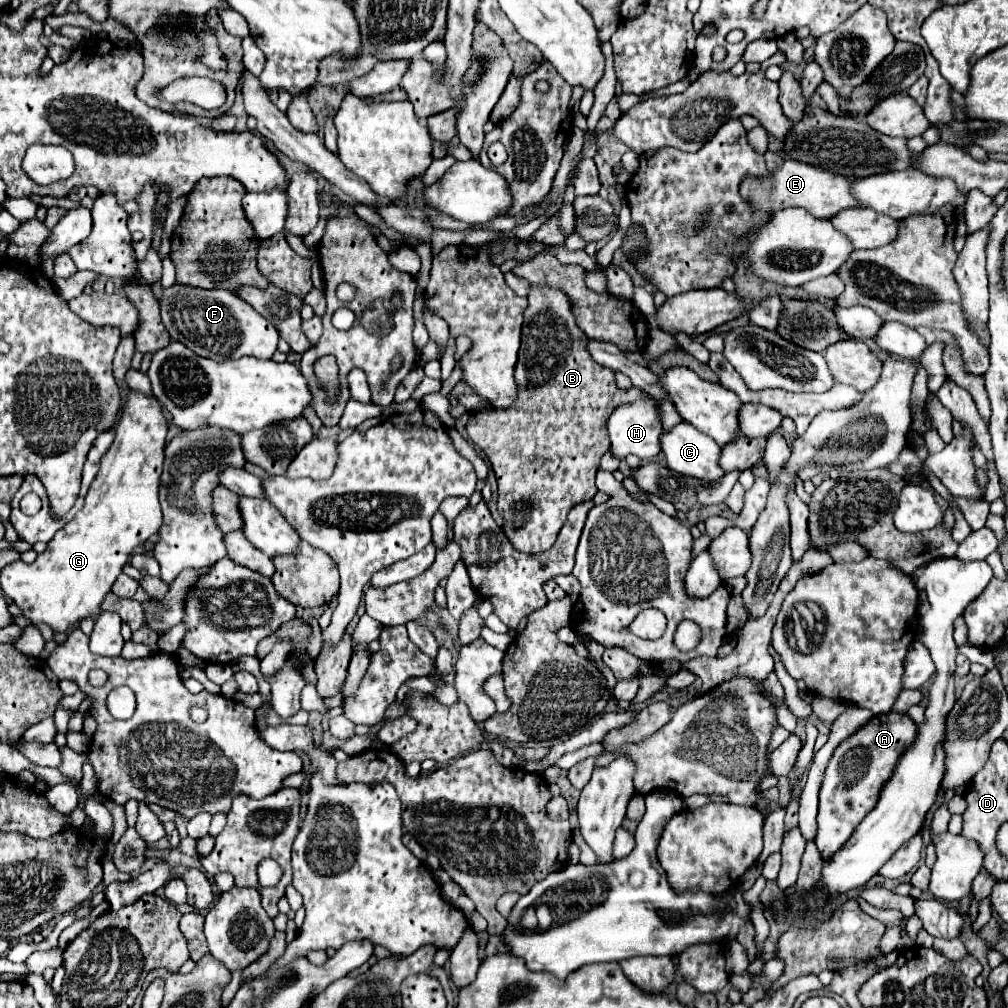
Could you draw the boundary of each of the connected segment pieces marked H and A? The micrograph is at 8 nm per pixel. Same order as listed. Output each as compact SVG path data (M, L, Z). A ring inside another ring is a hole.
M637 400L637 402L627 402L627 404L619 404L609 422L607 422L607 430L609 430L609 440L611 440L611 452L617 458L625 458L627 454L635 454L641 460L653 460L659 452L661 452L661 420L659 420L659 404L657 402L649 402L649 400Z
M887 712L873 716L855 734L845 738L833 752L819 790L819 812L817 812L817 850L823 860L831 860L833 854L851 838L859 822L873 810L879 800L883 784L891 778L893 768L909 742L917 734L917 724L899 712Z

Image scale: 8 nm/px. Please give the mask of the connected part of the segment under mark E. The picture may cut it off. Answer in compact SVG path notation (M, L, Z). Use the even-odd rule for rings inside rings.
M785 160L769 178L745 178L741 184L741 194L757 208L767 210L783 210L791 206L799 206L809 210L817 218L833 218L847 208L865 208L851 192L853 180L841 174L833 174L829 170L821 170L799 160Z

